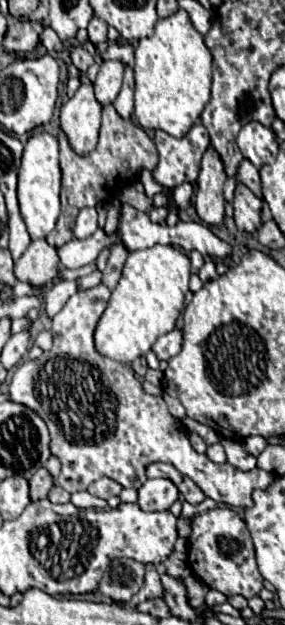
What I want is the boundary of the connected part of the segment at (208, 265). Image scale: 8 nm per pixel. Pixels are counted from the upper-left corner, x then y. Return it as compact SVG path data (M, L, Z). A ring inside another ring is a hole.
M206 258L206 262L204 262L204 266L200 268L198 276L202 278L202 282L208 282L208 280L214 280L214 278L218 278L218 272L216 272L216 266L214 266L214 262L212 262L210 258Z

